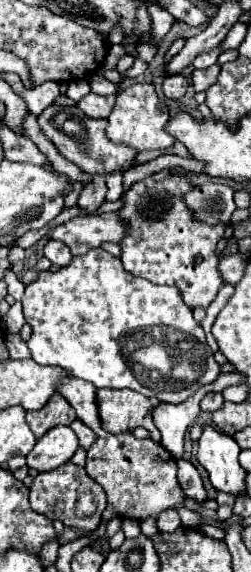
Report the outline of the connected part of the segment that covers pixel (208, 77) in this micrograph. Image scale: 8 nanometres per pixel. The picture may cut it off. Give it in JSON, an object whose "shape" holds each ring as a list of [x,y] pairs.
{"shape":[[[214,64],[214,66],[206,68],[206,70],[194,70],[194,74],[192,74],[192,84],[194,84],[196,92],[208,90],[208,88],[216,82],[218,72],[220,72],[220,64]]]}

